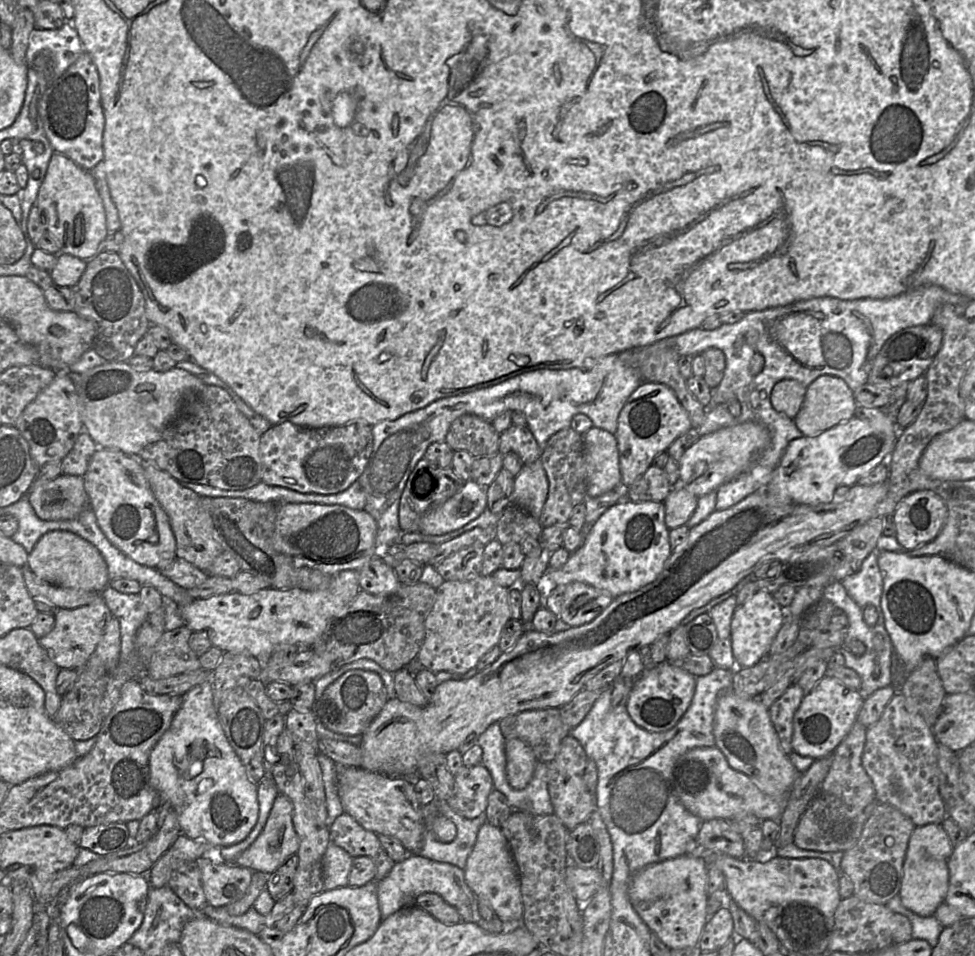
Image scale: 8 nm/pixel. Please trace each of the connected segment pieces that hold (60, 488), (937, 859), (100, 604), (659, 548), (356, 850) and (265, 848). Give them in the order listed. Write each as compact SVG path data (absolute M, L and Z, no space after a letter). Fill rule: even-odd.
M60 474L52 480L38 480L27 494L42 520L71 520L90 506L82 476Z
M927 824L912 832L903 864L903 877L898 896L905 908L929 917L944 902L949 886L948 860L954 847L942 824Z
M101 596L88 605L73 609L58 608L55 612L53 629L47 635L40 637L39 643L60 669L82 667L95 651L102 638L104 627L111 617L111 611Z
M625 499L608 508L600 516L581 547L571 553L562 568L548 568L547 574L557 586L582 582L606 590L617 598L636 592L655 581L671 554L663 502L632 502Z
M339 815L329 826L330 841L343 848L353 858L370 857L376 866L375 881L382 880L395 862L382 847L376 833L364 829L351 815Z
M279 793L277 795L277 797L274 800L273 806L271 808L271 811L269 813L269 816L267 818L267 822L265 823L265 826L263 828L263 830L261 831L261 833L259 834L259 836L257 837L257 839L245 850L243 851L236 859L234 862L226 862L226 863L233 863L235 865L238 865L240 867L243 868L248 868L253 872L262 872L265 873L267 875L271 874L273 871L275 871L279 866L281 866L289 857L293 856L294 854L297 853L299 848L299 838L298 835L295 831L294 828L294 824L293 824L293 805L292 802L289 800L289 798L281 793Z

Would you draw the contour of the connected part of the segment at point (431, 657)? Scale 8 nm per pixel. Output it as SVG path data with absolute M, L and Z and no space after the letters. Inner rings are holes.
M491 575L444 581L436 589L434 603L425 619L425 638L416 660L433 673L466 673L498 645L501 631L510 619L509 589L498 585Z

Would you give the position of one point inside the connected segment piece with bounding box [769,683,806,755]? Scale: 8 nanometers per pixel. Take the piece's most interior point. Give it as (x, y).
(782, 711)

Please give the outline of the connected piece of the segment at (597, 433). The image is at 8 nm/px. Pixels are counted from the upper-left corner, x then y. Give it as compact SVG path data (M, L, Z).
M595 426L582 436L587 496L598 497L621 485L617 441L614 434Z

